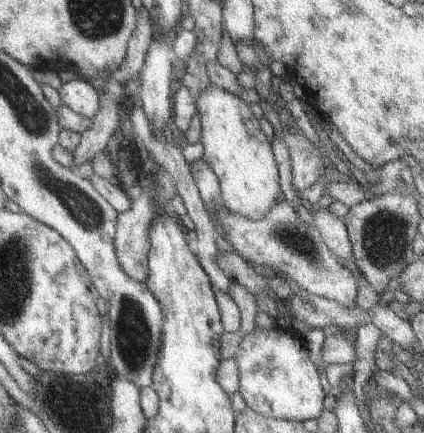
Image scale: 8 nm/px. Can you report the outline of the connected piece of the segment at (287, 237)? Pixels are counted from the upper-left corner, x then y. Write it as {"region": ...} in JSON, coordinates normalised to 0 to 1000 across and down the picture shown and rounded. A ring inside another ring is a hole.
{"region":[[[675,460],[649,473],[618,501],[618,508],[590,508],[535,492],[514,469],[509,473],[514,515],[533,529],[528,545],[547,561],[552,580],[580,605],[644,617],[651,630],[667,635],[696,665],[719,670],[816,707],[840,702],[844,649],[816,614],[797,607],[792,594],[757,557],[755,538],[736,517],[705,506],[693,471]]]}

